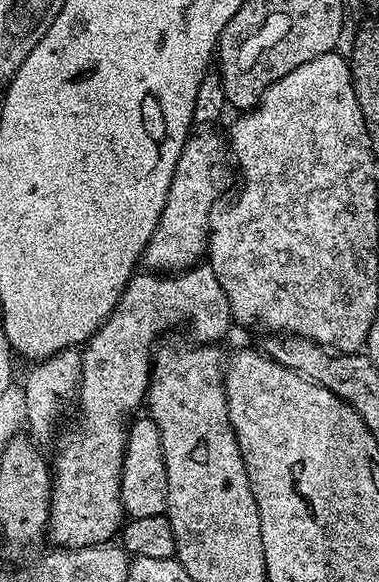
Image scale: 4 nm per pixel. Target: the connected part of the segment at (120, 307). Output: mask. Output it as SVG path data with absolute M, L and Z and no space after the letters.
M195 264L177 272L145 273L135 272L131 276L116 308L81 351L82 375L76 395L78 423L74 430L64 431L62 439L60 434L54 460L52 456L48 538L58 548L75 550L85 546L101 546L109 543L113 539L110 537L113 534L115 537L124 525L120 480L126 451L126 431L128 423L143 409L146 400L146 390L150 386L152 351L159 341L158 334L164 333L166 329L187 326L190 329L189 337L193 341L199 344L218 344L232 327L228 296L224 296L224 288L220 288L220 280L216 280L216 272L212 272L209 264Z

